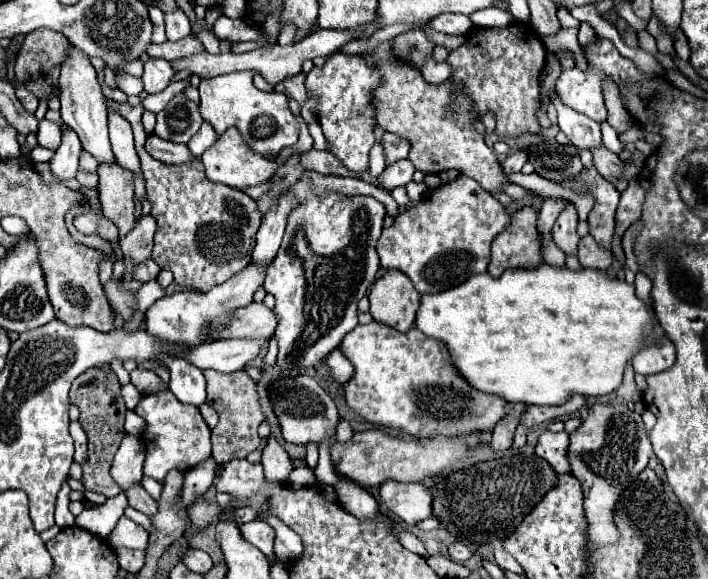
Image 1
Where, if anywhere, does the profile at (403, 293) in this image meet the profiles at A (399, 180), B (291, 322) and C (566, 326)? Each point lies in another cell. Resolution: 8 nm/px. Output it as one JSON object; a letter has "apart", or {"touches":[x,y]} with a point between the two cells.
{"A":"apart","B":{"touches":[369,287]},"C":{"touches":[417,310]}}

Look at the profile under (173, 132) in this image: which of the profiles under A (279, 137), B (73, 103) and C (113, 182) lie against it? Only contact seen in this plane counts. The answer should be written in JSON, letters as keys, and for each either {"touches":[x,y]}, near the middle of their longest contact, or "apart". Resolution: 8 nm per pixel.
{"A":{"touches":[199,112]},"B":"apart","C":"apart"}

